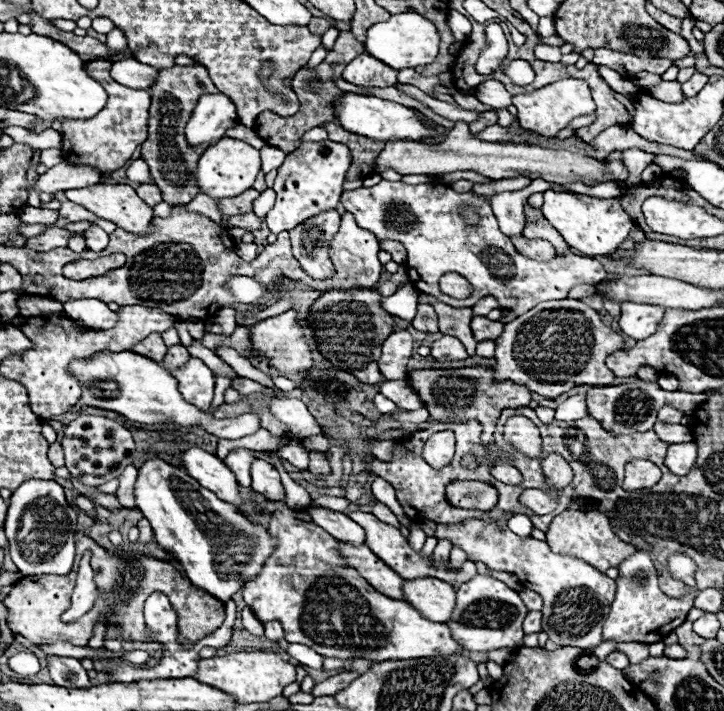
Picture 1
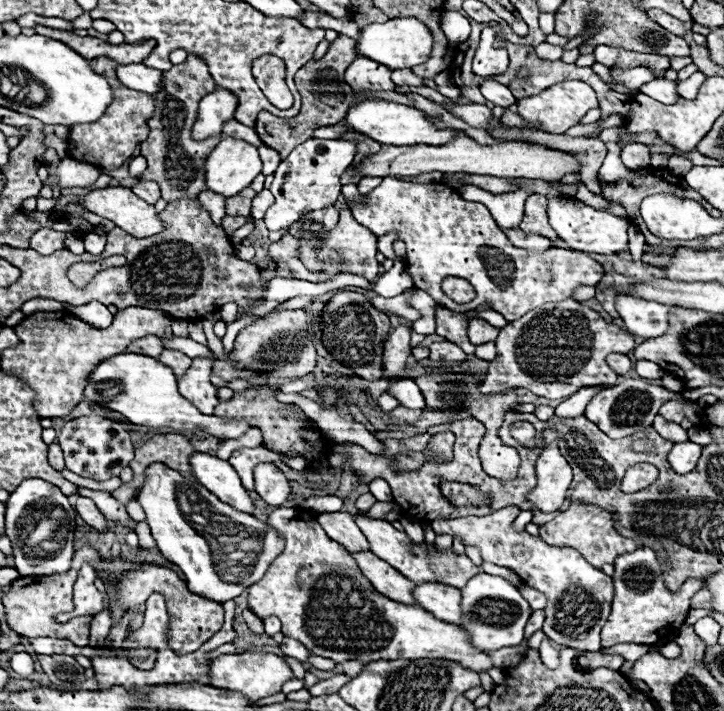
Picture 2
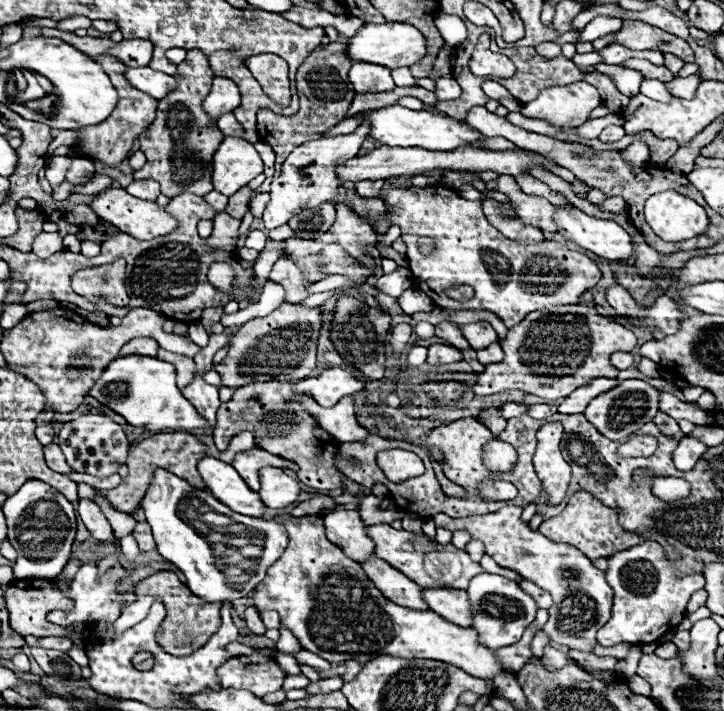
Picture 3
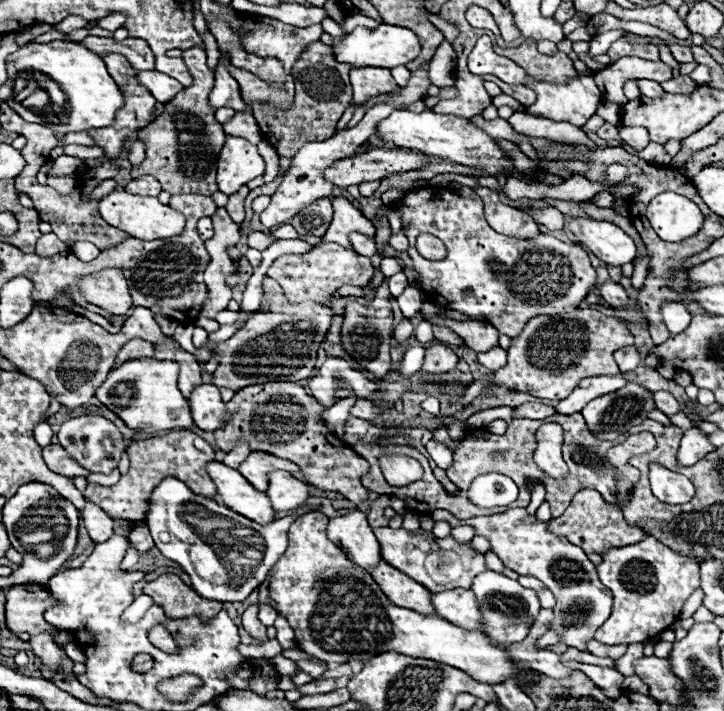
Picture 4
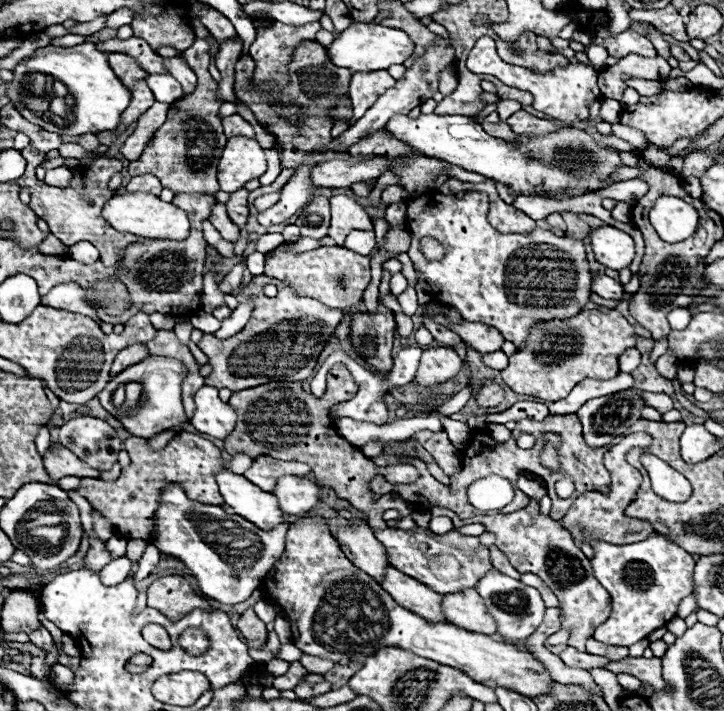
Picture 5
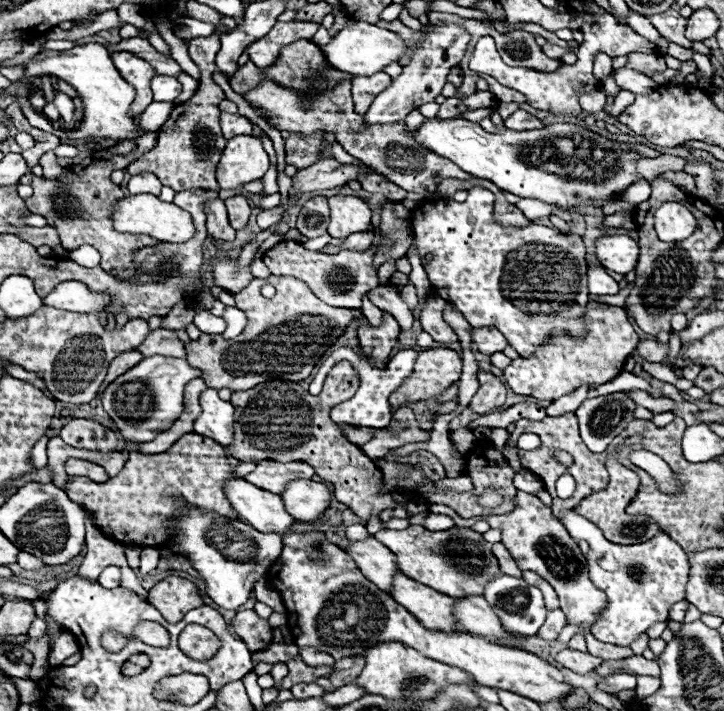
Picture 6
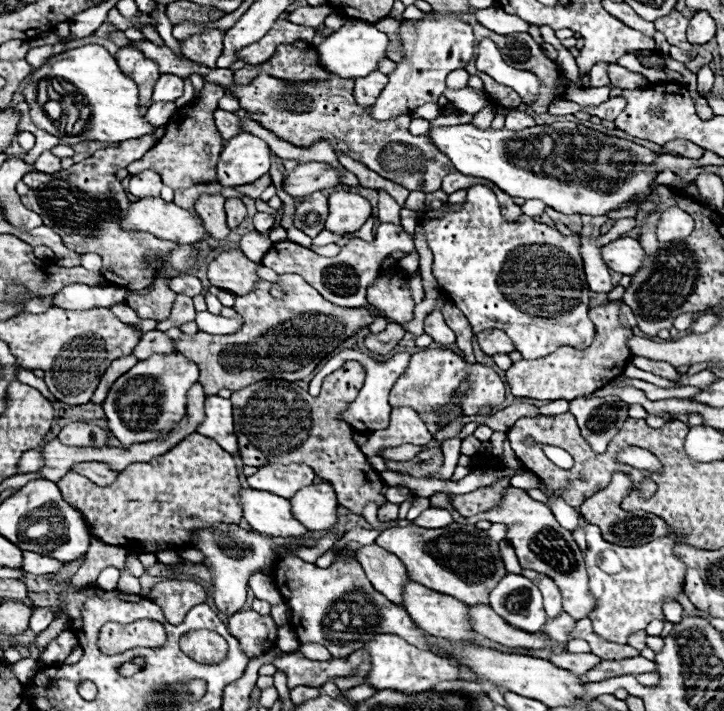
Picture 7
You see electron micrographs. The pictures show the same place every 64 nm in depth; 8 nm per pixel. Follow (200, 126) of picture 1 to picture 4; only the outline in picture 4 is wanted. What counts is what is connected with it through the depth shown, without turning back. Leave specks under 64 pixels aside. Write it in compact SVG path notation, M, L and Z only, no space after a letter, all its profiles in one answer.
M222 54L218 66L216 66L216 84L214 90L210 92L210 104L214 108L222 108L222 106L230 106L236 112L244 112L244 100L240 96L238 90L238 82L230 76L228 72L228 64L230 64L230 56Z

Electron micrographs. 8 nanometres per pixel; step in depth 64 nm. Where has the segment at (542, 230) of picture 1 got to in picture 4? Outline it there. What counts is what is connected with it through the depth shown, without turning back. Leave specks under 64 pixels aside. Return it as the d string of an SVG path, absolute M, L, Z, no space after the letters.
M544 208L544 210L524 210L532 214L532 218L538 224L544 224L548 230L560 230L564 226L564 214L558 212L556 208Z

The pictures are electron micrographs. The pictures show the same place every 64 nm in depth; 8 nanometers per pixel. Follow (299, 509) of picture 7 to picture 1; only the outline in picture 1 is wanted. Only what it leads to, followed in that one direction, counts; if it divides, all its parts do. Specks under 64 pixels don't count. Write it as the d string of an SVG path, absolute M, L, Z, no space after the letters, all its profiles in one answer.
M262 458L254 460L252 464L252 490L274 502L284 500L286 494L278 470Z

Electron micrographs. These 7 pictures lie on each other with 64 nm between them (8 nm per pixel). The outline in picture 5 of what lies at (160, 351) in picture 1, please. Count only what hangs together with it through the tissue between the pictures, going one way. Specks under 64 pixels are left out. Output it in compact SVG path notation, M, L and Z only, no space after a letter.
M134 344L134 346L128 346L124 350L118 352L118 356L114 358L114 364L112 364L112 370L110 370L110 376L116 376L120 374L124 368L128 368L130 364L136 364L144 358L148 358L148 350L144 348L144 344Z

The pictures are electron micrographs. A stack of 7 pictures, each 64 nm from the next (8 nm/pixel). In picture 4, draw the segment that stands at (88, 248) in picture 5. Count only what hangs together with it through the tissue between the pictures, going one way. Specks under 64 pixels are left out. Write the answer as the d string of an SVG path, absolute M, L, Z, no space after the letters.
M76 242L70 250L72 250L74 256L78 256L84 262L90 262L90 260L94 260L100 254L100 250L92 242Z

